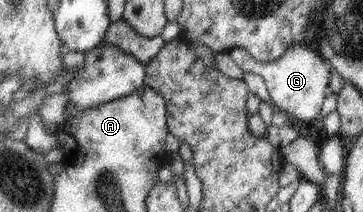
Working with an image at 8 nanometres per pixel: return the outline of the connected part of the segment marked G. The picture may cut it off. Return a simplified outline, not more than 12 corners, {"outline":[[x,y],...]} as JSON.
{"outline":[[292,45],[260,63],[228,54],[264,79],[292,123],[321,117],[331,71],[315,48]]}

